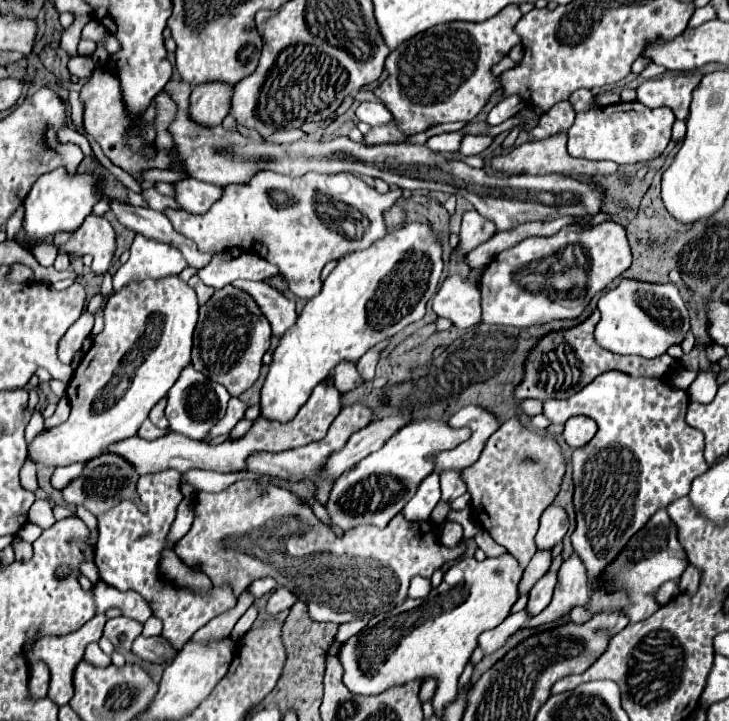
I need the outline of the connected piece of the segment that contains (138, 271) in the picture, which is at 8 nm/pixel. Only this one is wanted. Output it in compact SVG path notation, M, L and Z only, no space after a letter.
M136 235L130 247L130 259L112 277L113 290L120 291L134 281L162 279L168 275L176 275L184 267L188 267L188 263L184 261L178 249Z

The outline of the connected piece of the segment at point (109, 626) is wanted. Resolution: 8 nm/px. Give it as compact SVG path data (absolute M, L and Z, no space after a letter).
M114 617L108 619L104 625L104 637L118 649L118 651L130 651L134 639L142 633L142 623L132 621L130 617Z

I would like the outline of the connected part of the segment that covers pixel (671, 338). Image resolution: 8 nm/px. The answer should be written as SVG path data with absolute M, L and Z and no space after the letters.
M622 279L616 289L606 291L598 299L598 311L602 317L594 329L596 343L620 355L642 355L648 359L658 357L666 353L672 343L680 343L690 329L688 309L680 297L680 291L672 283Z

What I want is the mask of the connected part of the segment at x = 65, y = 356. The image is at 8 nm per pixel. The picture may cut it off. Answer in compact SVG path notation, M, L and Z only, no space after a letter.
M84 311L82 317L66 331L66 335L58 343L58 359L62 363L68 365L72 361L72 355L82 347L84 339L90 335L92 325L94 325L94 317Z

